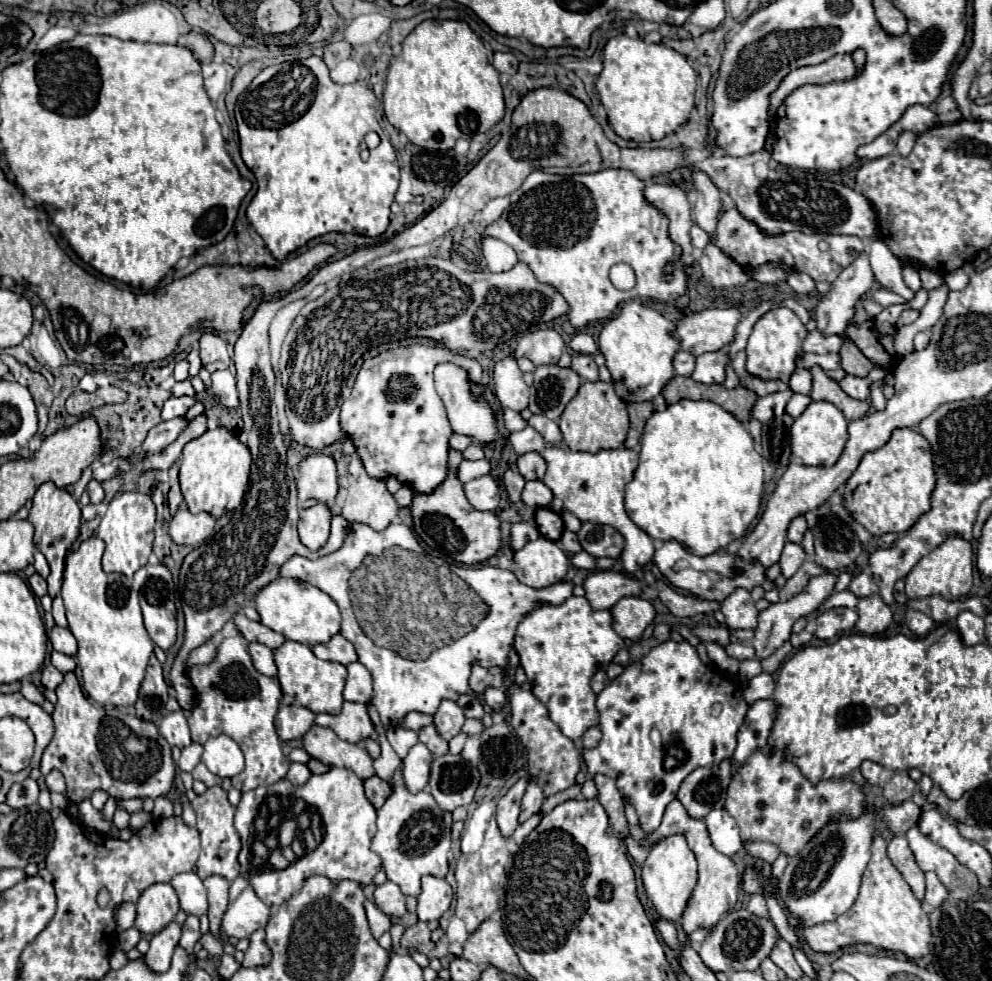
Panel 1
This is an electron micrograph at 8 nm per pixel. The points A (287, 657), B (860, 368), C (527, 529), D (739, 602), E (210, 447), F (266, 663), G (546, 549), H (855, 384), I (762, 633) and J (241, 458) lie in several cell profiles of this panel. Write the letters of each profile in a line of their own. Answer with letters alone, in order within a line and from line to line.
A
B
C
D
E J
F
G
H
I

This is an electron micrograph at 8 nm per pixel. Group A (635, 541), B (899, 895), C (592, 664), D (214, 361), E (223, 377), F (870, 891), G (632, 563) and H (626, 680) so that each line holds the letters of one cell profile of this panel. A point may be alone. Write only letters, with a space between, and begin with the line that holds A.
A G
B F
C
D
E
H

